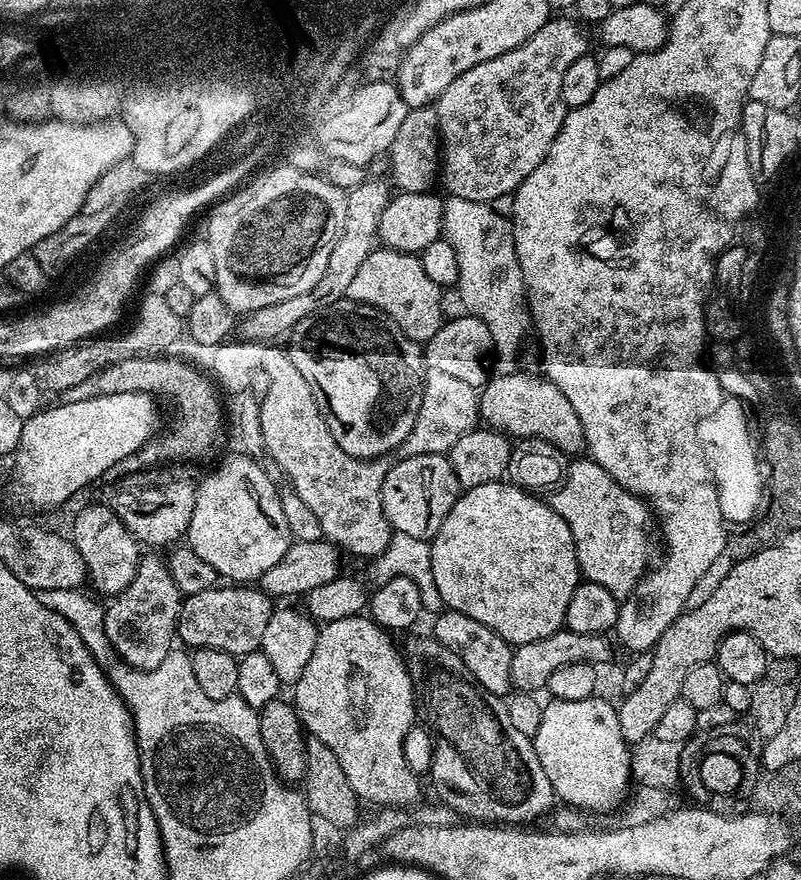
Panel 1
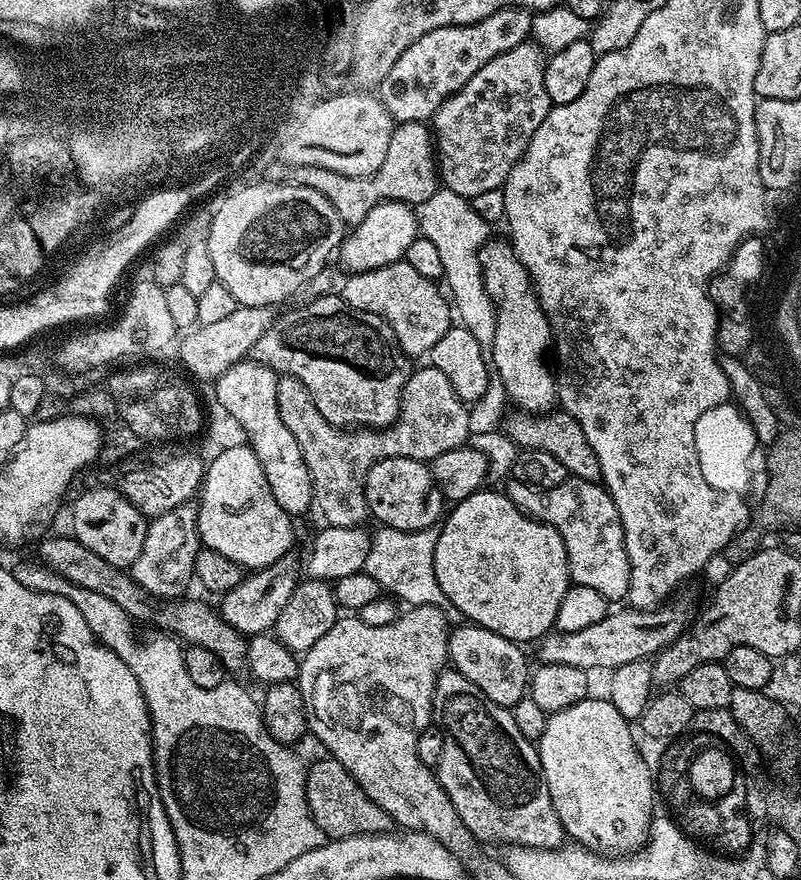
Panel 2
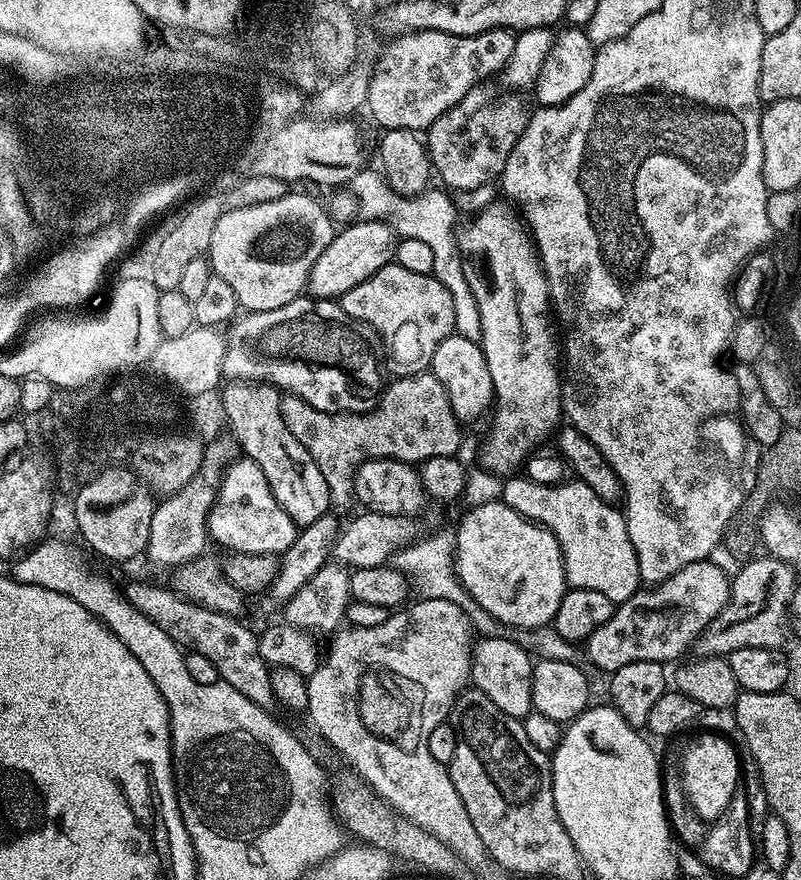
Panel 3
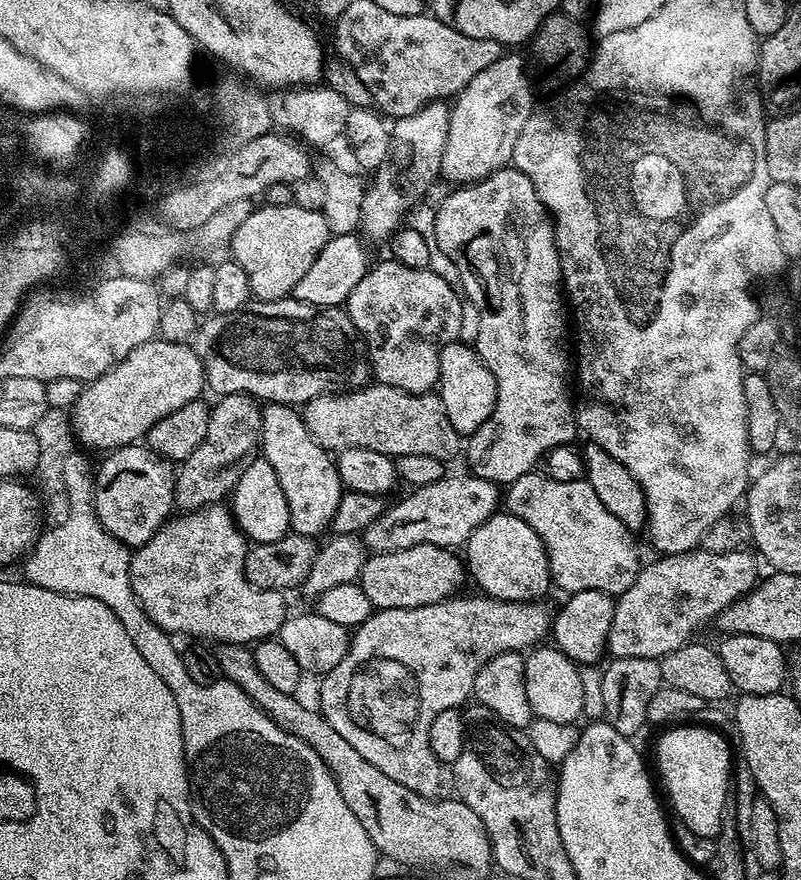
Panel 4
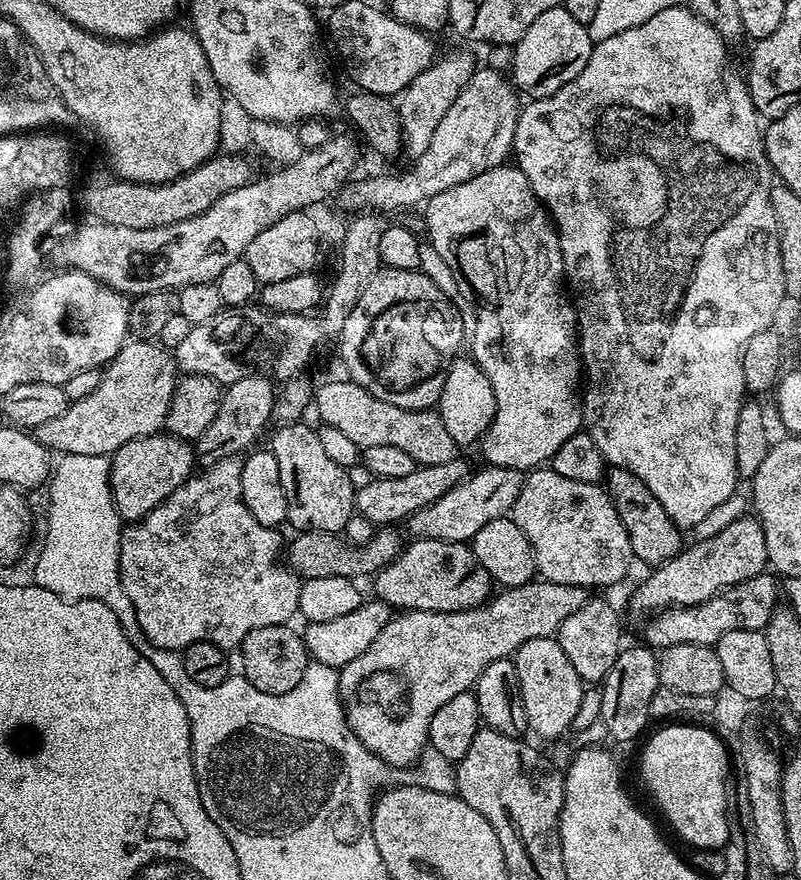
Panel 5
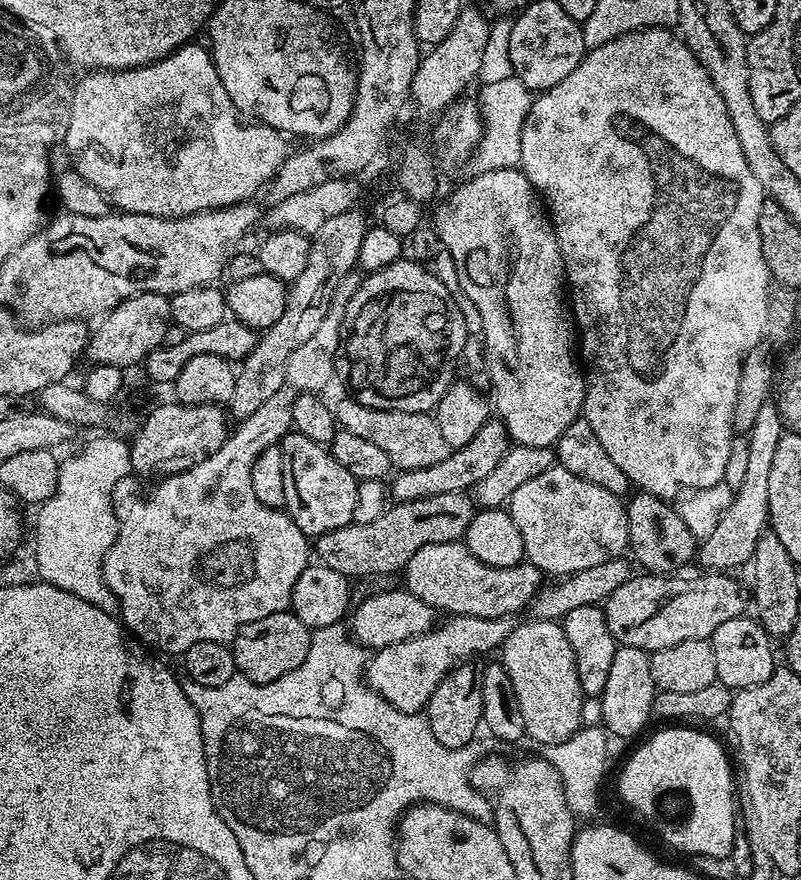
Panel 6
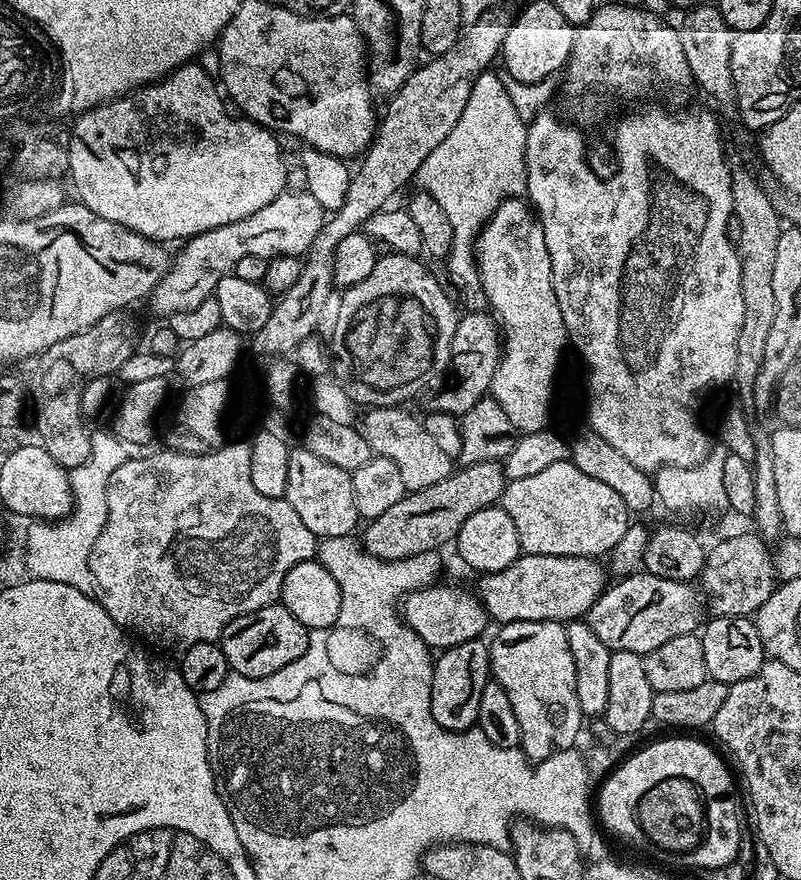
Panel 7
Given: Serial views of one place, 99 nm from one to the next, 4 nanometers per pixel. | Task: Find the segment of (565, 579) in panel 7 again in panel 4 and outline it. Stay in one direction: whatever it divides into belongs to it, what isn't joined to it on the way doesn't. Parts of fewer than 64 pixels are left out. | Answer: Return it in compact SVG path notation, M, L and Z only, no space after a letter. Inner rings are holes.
M415 544L406 550L369 555L361 568L358 583L366 590L373 609L430 606L453 599L466 581L466 564L451 548L433 544Z

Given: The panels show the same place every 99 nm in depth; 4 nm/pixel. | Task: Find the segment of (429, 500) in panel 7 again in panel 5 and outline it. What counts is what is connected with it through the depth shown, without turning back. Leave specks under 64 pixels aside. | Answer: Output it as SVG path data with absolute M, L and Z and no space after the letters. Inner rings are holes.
M384 526L376 530L363 547L349 543L344 538L338 538L334 532L300 532L292 540L292 545L286 548L286 564L291 571L304 580L310 578L330 578L331 576L375 577L376 573L386 567L390 561L399 556L402 551L400 536L397 529Z

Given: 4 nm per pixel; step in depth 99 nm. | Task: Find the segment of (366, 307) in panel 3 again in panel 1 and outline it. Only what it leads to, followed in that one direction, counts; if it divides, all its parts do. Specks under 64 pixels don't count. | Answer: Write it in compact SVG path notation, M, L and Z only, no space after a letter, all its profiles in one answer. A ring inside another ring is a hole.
M380 246L371 252L366 262L362 262L362 266L358 266L358 274L354 274L348 286L347 299L357 304L369 304L372 308L383 312L407 339L413 342L427 342L430 338L434 338L442 323L440 296L442 290L437 284L430 282L426 270L422 270L419 255L411 252L396 252L393 248Z

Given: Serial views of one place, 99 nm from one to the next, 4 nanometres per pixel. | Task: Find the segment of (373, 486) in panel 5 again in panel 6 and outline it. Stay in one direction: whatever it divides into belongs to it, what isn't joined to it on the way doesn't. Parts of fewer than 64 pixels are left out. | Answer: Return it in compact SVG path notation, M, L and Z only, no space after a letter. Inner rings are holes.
M489 418L482 426L482 430L478 430L478 434L474 434L474 438L466 442L466 446L451 449L448 456L442 458L442 462L413 472L397 471L391 477L391 480L393 479L392 484L390 482L391 499L397 504L402 504L414 502L418 498L434 498L434 494L454 494L475 489L476 484L482 482L486 474L491 474L494 466L502 462L502 458L506 458L509 447L508 431L503 420Z

